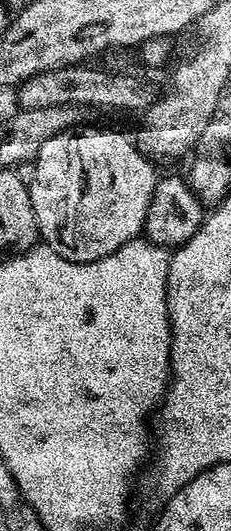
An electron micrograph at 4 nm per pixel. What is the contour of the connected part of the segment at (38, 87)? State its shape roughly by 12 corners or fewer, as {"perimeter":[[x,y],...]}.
{"perimeter":[[60,67],[16,88],[20,110],[114,107],[148,111],[137,75]]}

